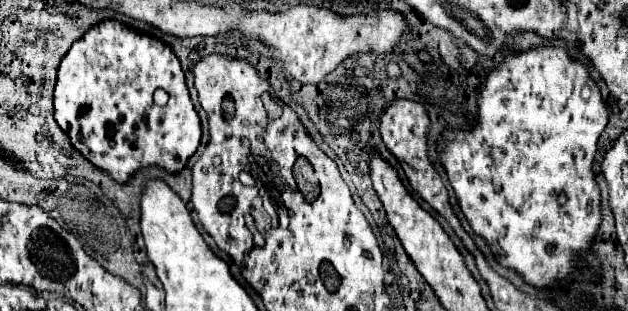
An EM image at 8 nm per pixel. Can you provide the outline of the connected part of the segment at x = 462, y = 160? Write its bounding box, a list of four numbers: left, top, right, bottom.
[444,47,608,287]

